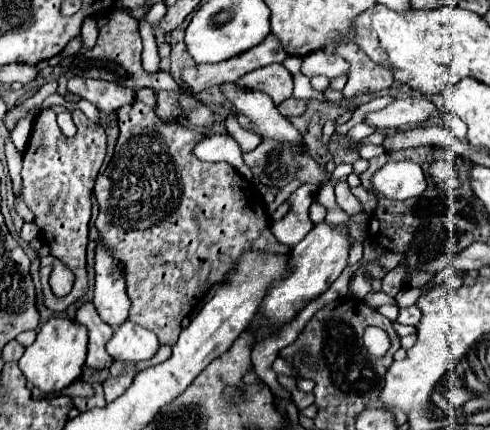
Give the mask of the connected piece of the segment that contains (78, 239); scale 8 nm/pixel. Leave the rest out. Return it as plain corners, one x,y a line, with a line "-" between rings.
46,109
38,113
34,121
34,129
38,139
30,139
30,149
24,153
24,169
22,169
22,197
30,211
36,215
34,223
40,229
42,241
50,247
50,255
68,263
68,269
76,275
76,283
66,297
56,297
48,285
48,277
52,267
40,269
40,283
44,293
44,305
50,311
62,313
74,301
82,299
88,289
88,273
86,273
86,245
88,245
88,221
92,209
92,187
94,179
102,167
106,155
106,133
102,125
92,123
80,109
72,111
72,119
78,127
74,137
64,137
60,127
56,125
56,113

